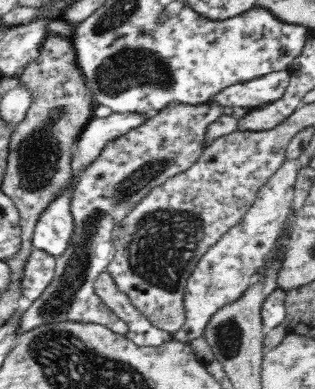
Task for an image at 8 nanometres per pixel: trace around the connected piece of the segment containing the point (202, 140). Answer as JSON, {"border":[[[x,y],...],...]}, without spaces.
{"border":[[[172,102],[161,111],[151,115],[140,127],[106,141],[102,145],[99,155],[83,168],[78,182],[72,187],[70,210],[75,222],[75,231],[71,235],[71,245],[56,260],[54,279],[49,287],[23,313],[20,334],[33,327],[39,327],[43,323],[55,323],[55,321],[95,322],[117,334],[123,335],[129,332],[128,325],[94,292],[94,281],[101,272],[106,271],[106,267],[115,255],[116,249],[112,243],[113,229],[137,207],[145,195],[151,193],[151,190],[163,185],[170,177],[187,171],[203,155],[207,143],[210,142],[207,139],[207,127],[211,123],[215,123],[219,119],[219,115],[223,115],[221,105],[211,105],[211,103],[191,105],[190,103]]]}

